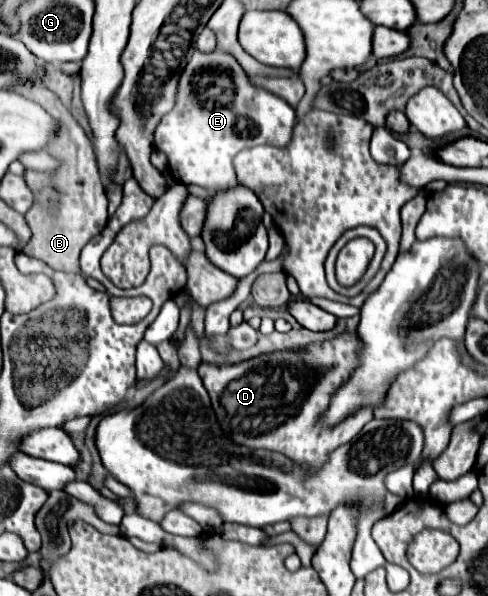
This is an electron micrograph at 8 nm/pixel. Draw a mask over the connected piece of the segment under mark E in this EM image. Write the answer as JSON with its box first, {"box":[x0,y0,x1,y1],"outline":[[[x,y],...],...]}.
{"box":[154,48,296,190],"outline":[[[220,48],[212,52],[196,52],[196,56],[186,64],[180,80],[178,80],[178,94],[174,108],[162,116],[162,120],[156,126],[154,132],[154,144],[160,152],[168,158],[170,174],[176,182],[182,184],[198,184],[208,190],[224,190],[238,186],[238,178],[234,172],[234,156],[244,150],[258,144],[278,144],[284,146],[292,138],[292,128],[296,124],[294,108],[284,102],[280,96],[256,88],[248,74],[242,70],[238,60]]]}

